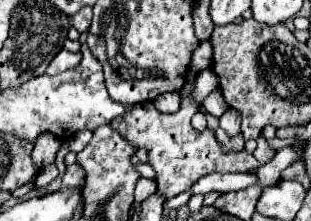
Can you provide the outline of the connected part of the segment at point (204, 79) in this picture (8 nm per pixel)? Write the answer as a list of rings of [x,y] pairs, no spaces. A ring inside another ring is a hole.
[[[208,67],[208,69],[200,71],[200,75],[196,77],[196,85],[194,85],[194,89],[190,91],[190,97],[192,97],[198,105],[202,105],[202,101],[204,101],[216,87],[218,87],[218,77],[216,77],[216,73],[212,73],[212,69]]]

